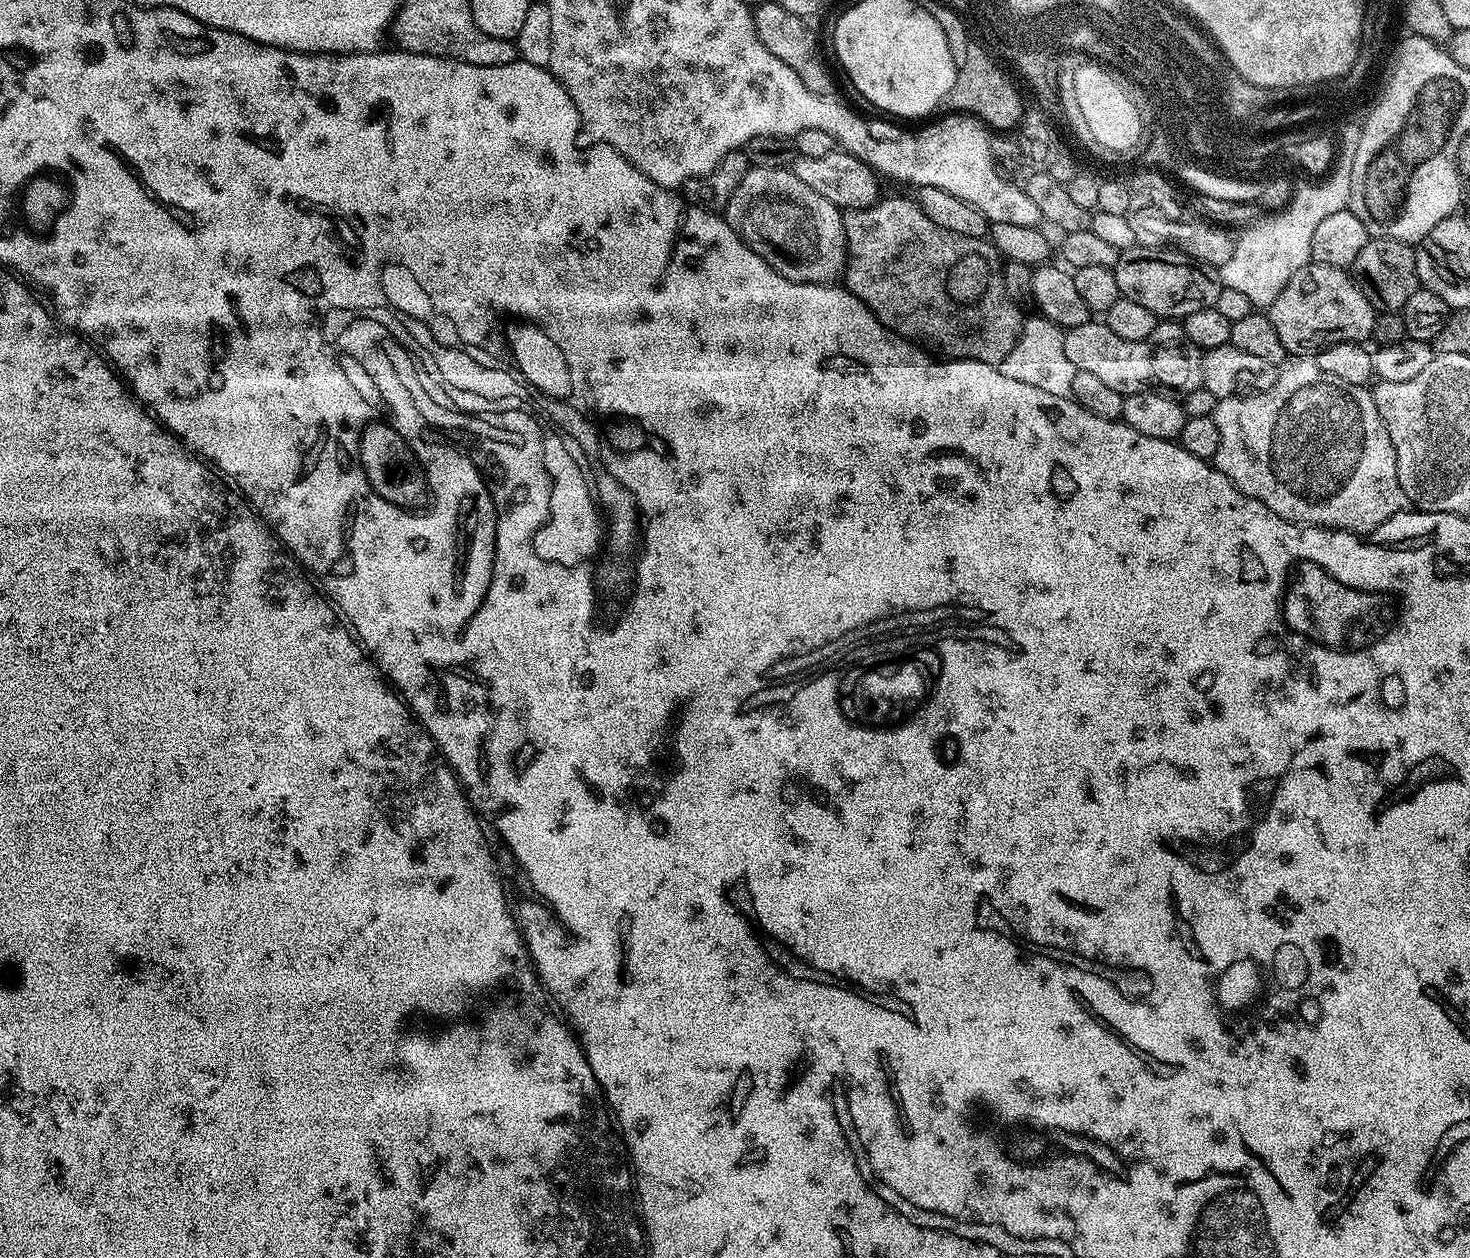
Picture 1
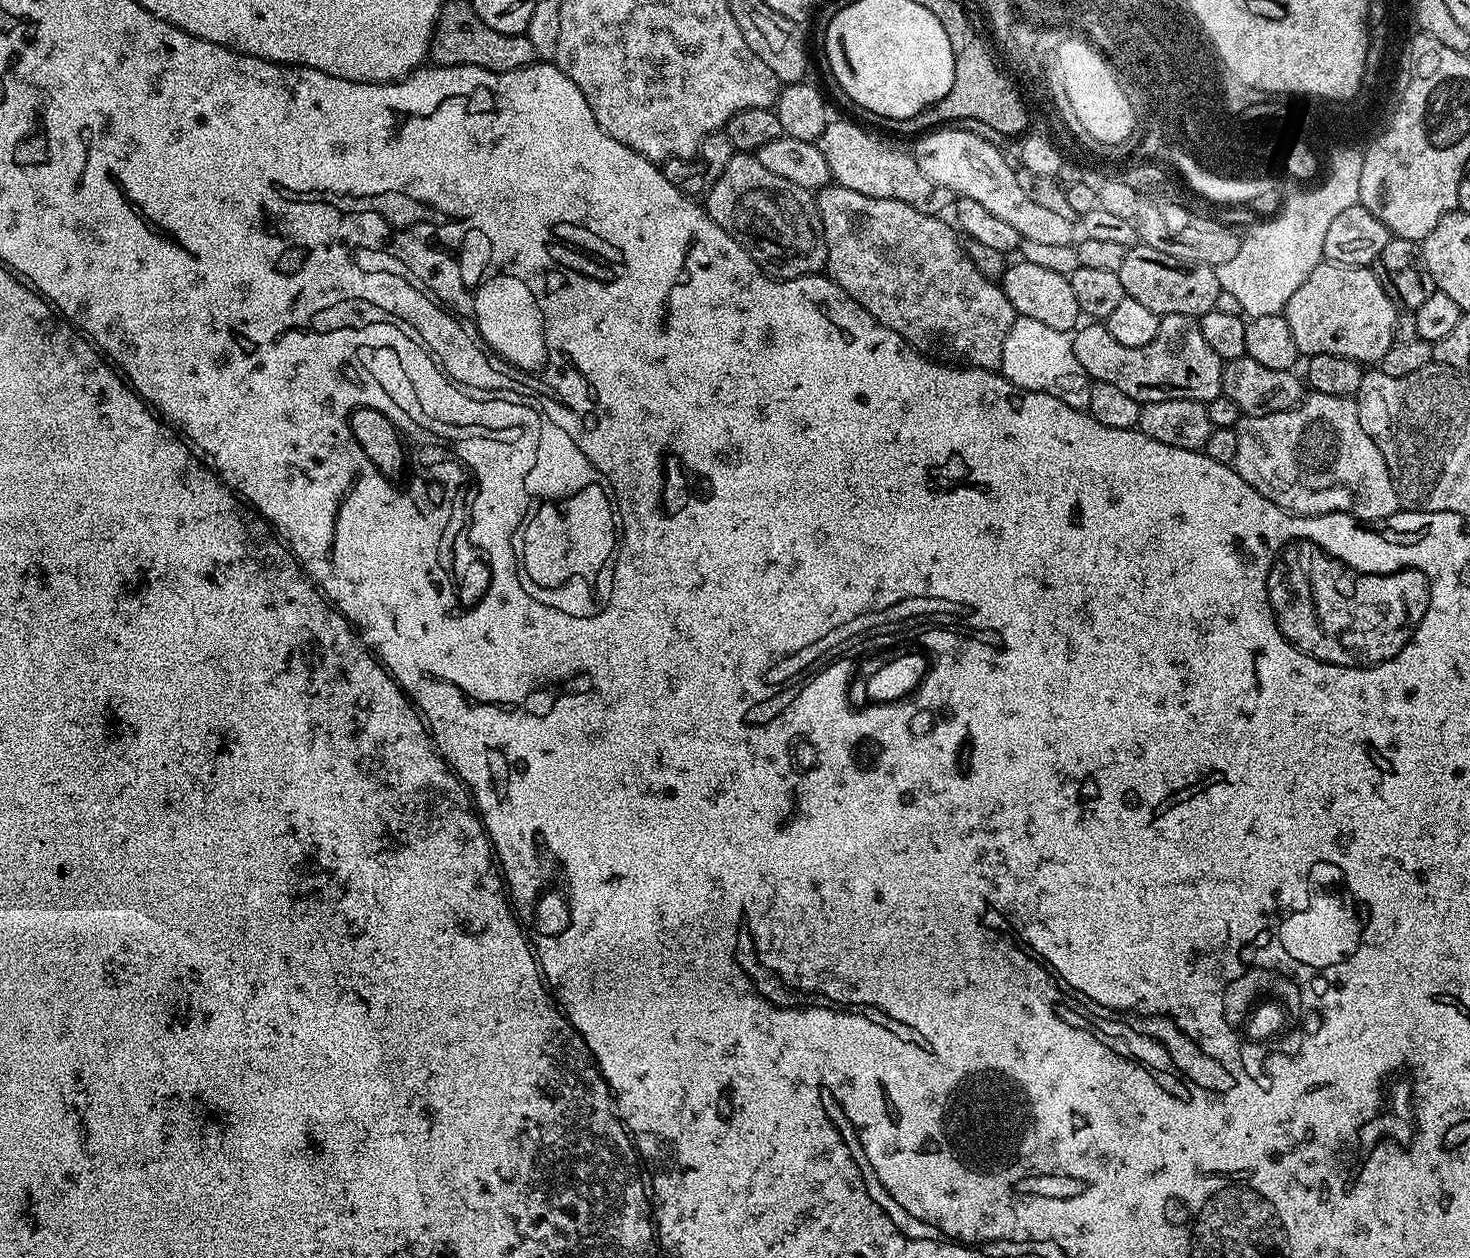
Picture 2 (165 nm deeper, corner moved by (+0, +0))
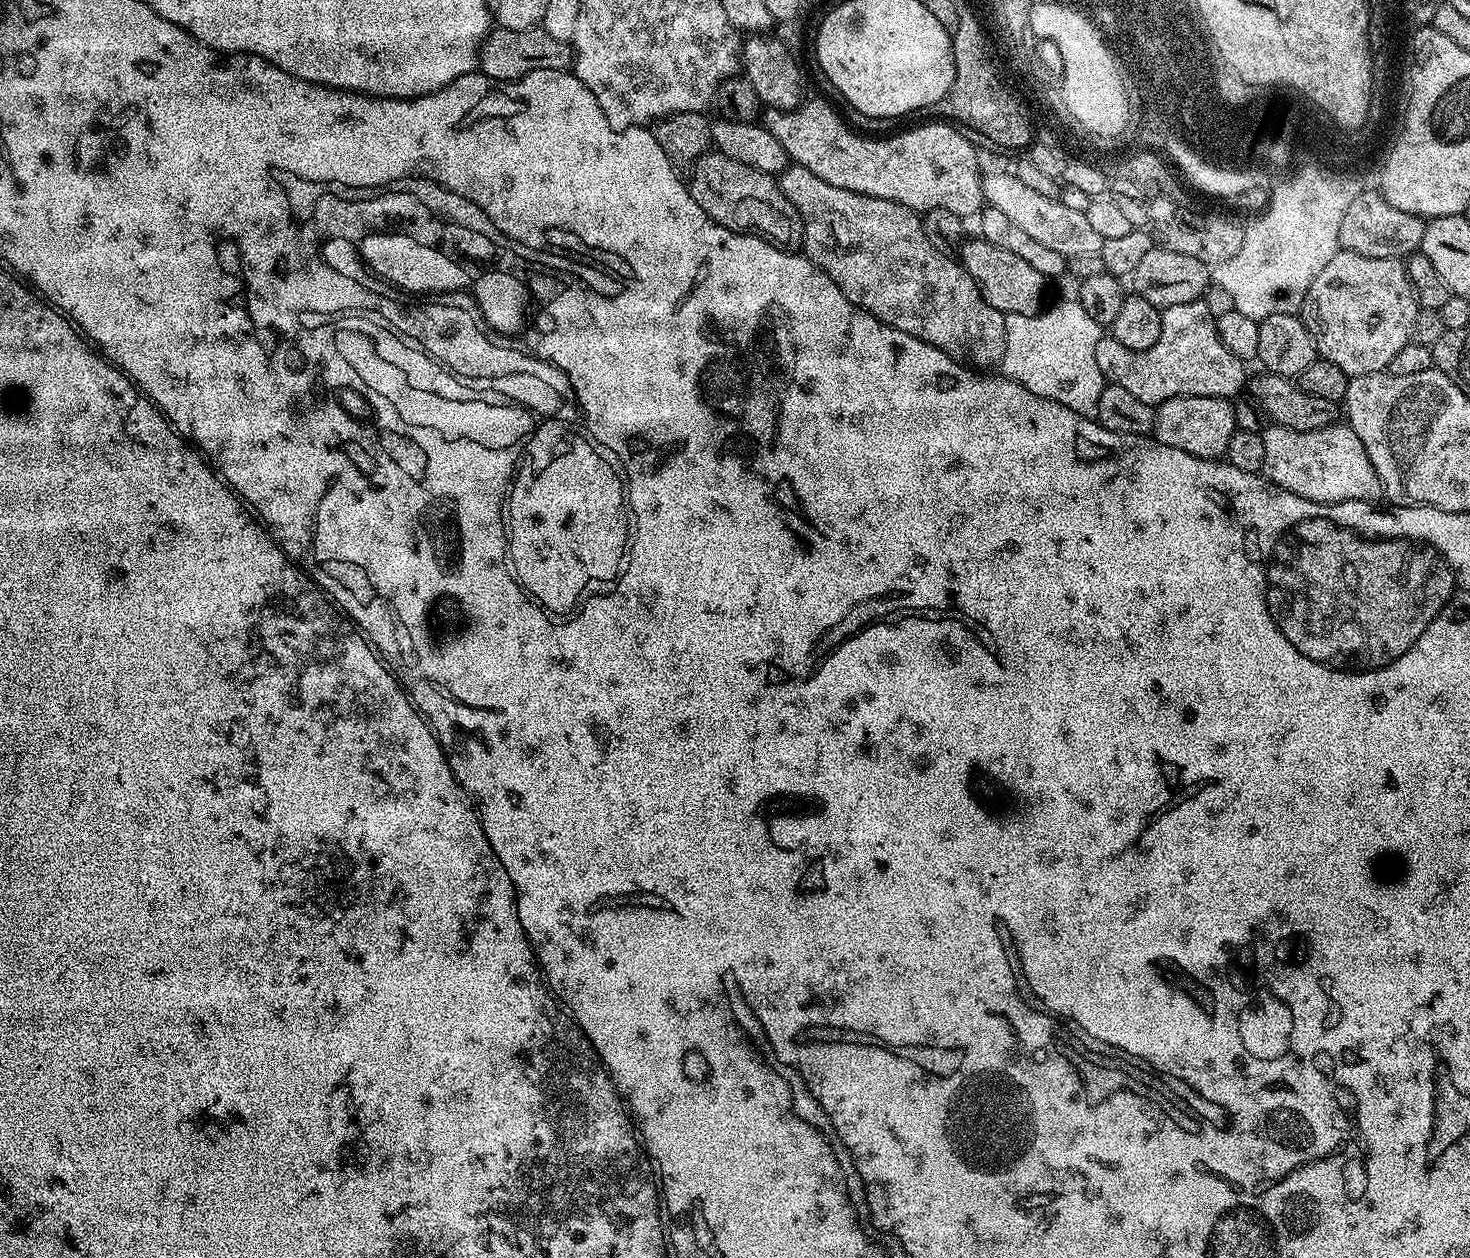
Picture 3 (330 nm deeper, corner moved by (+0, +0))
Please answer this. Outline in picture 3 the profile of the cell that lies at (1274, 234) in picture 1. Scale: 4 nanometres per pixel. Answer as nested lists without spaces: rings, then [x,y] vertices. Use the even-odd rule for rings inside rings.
[[[1320,172],[1320,188],[1316,188],[1316,180],[1312,180],[1312,176],[1301,174],[1292,183],[1280,188],[1279,192],[1267,197],[1263,211],[1249,219],[1252,221],[1247,221],[1242,250],[1238,250],[1234,258],[1215,265],[1210,272],[1215,287],[1230,294],[1235,311],[1258,322],[1270,318],[1270,314],[1299,313],[1306,298],[1306,290],[1310,290],[1310,282],[1314,282],[1314,278],[1322,274],[1326,262],[1330,262],[1330,258],[1334,258],[1334,254],[1341,251],[1338,229],[1342,214],[1346,214],[1348,196],[1352,196],[1352,184],[1340,184],[1340,180],[1332,180],[1332,176],[1324,176],[1324,172]]]

